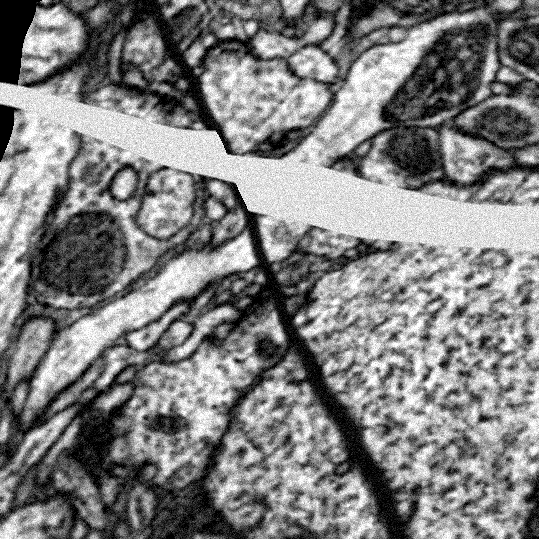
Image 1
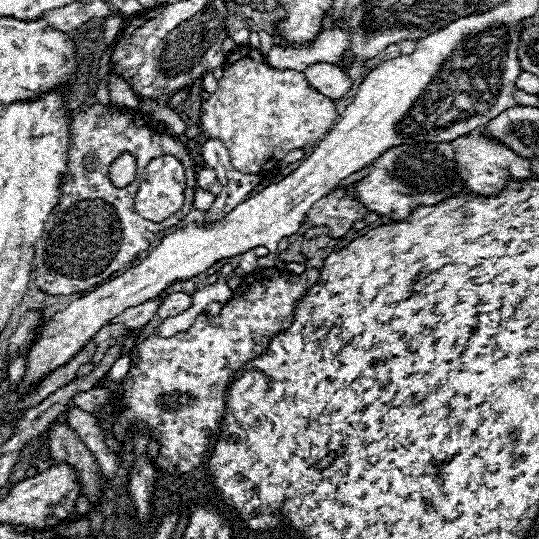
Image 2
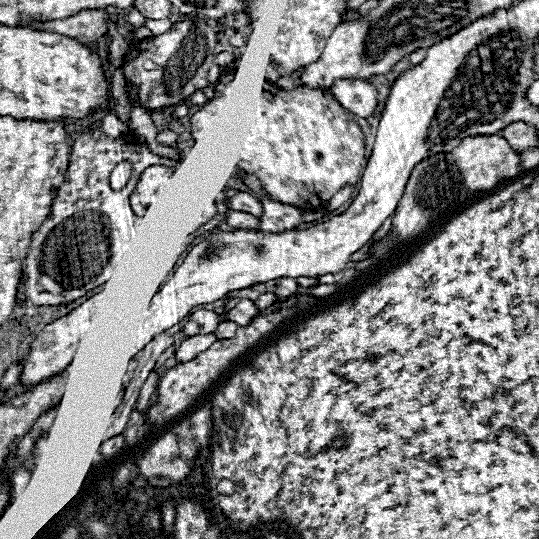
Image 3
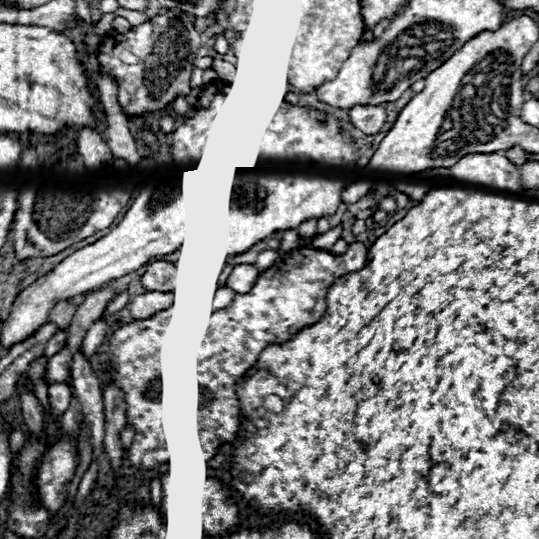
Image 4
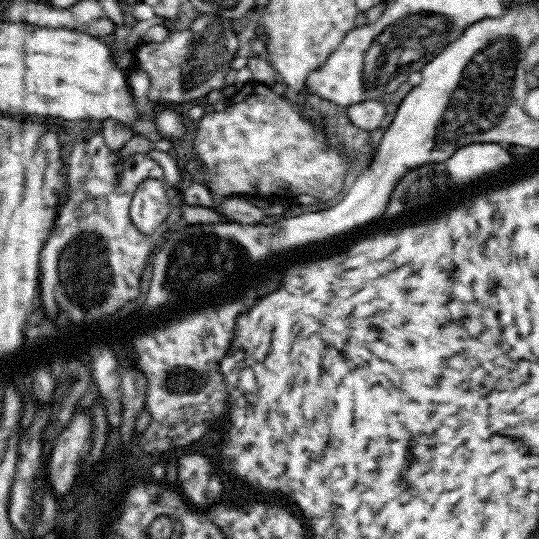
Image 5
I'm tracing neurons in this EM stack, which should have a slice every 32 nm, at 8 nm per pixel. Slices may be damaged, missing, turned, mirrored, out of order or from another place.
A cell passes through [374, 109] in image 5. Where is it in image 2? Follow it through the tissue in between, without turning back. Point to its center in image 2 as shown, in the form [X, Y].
[332, 82]

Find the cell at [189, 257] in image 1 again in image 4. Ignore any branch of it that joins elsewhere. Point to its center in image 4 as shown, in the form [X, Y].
[472, 106]

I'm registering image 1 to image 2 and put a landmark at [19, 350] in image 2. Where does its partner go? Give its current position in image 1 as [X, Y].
[26, 367]

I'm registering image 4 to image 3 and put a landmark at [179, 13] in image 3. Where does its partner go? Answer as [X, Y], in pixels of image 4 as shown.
[160, 7]

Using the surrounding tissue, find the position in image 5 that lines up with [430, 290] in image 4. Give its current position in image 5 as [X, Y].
[418, 279]

